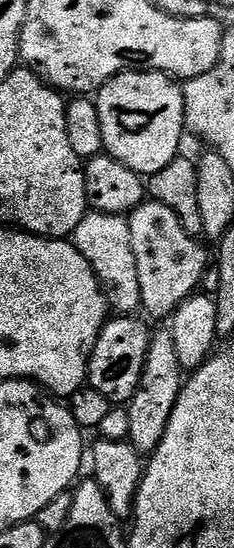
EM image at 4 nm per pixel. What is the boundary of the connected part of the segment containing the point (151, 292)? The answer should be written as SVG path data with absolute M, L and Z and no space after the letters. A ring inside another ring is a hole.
M143 202L130 213L128 221L132 232L132 252L136 252L136 272L140 272L141 309L146 309L154 318L169 319L178 305L201 287L198 285L206 274L206 250L198 243L199 239L187 232L180 220L176 220L176 212L164 208L164 204L159 202Z

